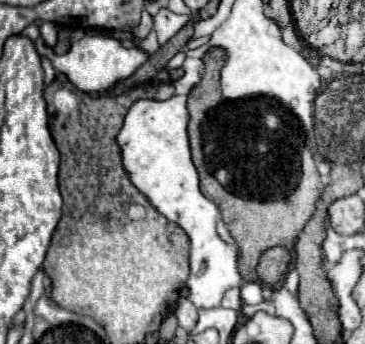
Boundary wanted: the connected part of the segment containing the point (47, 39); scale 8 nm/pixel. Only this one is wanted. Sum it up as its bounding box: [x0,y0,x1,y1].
[41,22,57,48]

